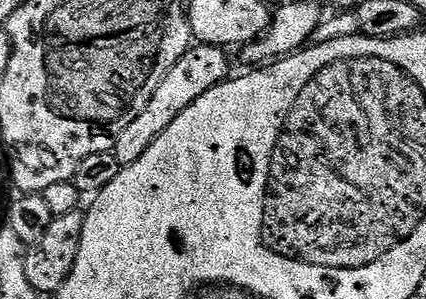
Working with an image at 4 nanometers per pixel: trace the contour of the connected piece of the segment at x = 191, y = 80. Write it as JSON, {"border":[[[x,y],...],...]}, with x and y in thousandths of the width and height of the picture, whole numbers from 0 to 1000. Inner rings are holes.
{"border":[[[441,157],[425,204],[415,204],[415,217],[406,217],[397,244],[387,244],[387,271],[369,284],[369,301],[359,324],[350,324],[340,365],[331,365],[331,378],[322,378],[312,408],[286,438],[284,458],[270,465],[268,512],[282,562],[312,552],[312,538],[331,528],[340,498],[350,498],[350,485],[359,485],[359,472],[369,472],[369,458],[378,458],[378,445],[387,445],[387,431],[397,431],[397,418],[406,418],[406,405],[415,405],[415,391],[425,391],[425,378],[434,378],[434,365],[444,365],[444,351],[462,338],[462,324],[472,324],[472,311],[491,311],[491,298],[538,261],[533,184],[535,174],[521,157]]]}

